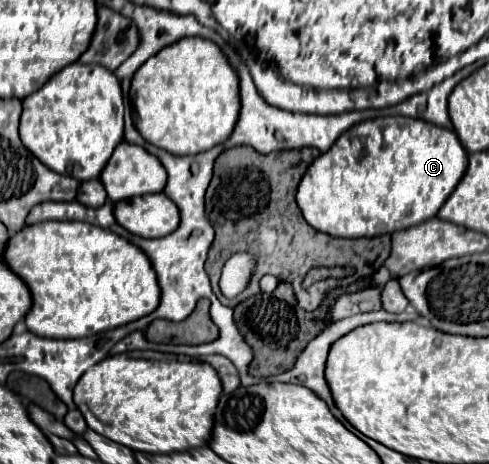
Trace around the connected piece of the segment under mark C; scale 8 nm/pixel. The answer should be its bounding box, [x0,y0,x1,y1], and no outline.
[297,116,467,238]

